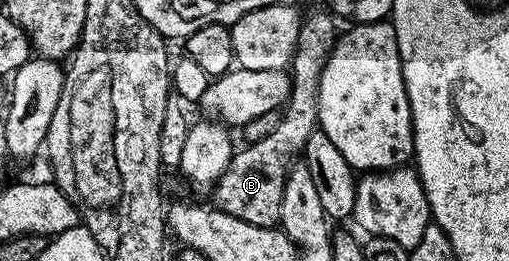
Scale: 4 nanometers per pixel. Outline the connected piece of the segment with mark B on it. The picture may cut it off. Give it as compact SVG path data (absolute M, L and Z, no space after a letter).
M278 128L273 130L263 140L251 142L234 153L230 166L223 172L212 191L216 209L231 216L245 220L248 224L276 227L281 221L279 204L281 191L279 189L279 174L277 178L277 150L302 149L303 142L289 130Z

